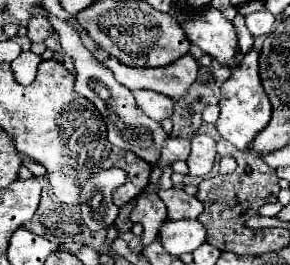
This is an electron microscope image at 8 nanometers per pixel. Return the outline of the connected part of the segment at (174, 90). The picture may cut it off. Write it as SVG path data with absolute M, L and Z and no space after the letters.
M191 53L179 57L171 67L127 67L111 57L105 65L121 85L129 89L149 89L171 99L185 97L199 71L197 59Z

